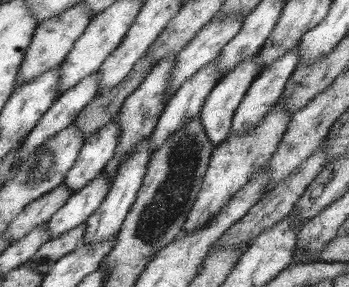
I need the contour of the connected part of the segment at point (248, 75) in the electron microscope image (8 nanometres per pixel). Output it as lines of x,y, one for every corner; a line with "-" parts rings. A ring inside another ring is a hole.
254,54
218,81
207,95
198,117
213,148
217,149
230,135
232,116
253,79
261,72
258,66
258,54

